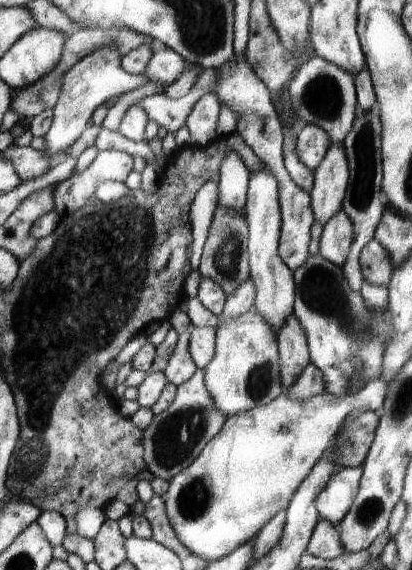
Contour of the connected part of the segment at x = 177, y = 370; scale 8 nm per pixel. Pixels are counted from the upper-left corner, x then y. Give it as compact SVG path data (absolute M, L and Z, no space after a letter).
M191 324L187 331L178 336L176 347L172 350L163 372L167 382L174 384L176 387L187 382L197 370L189 350L190 332L193 328Z

